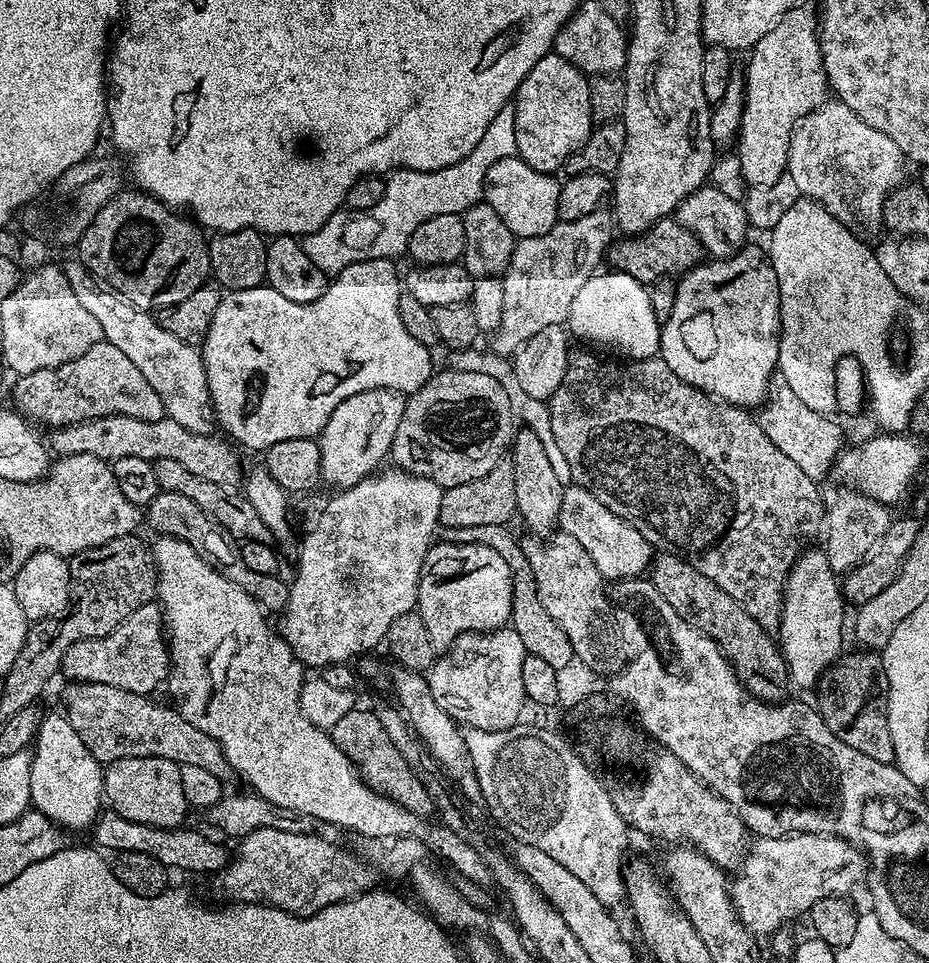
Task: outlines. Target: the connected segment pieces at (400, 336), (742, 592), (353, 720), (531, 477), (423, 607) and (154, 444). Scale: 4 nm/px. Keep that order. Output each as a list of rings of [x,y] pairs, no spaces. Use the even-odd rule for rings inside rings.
[[[392,260],[354,262],[350,266],[346,266],[346,270],[335,273],[326,294],[322,294],[322,298],[318,298],[312,304],[290,302],[290,298],[282,298],[282,294],[278,294],[278,290],[268,287],[267,283],[259,284],[250,290],[238,290],[237,292],[228,290],[221,295],[220,305],[218,310],[214,312],[212,325],[208,327],[208,333],[204,336],[202,355],[215,423],[219,427],[221,424],[233,436],[231,439],[241,449],[260,448],[259,450],[267,450],[270,446],[274,446],[274,442],[286,442],[286,438],[319,437],[330,418],[330,414],[334,414],[334,406],[338,406],[338,402],[346,402],[346,398],[350,398],[354,394],[375,388],[389,388],[401,394],[411,394],[417,392],[434,375],[432,356],[428,353],[431,352],[429,345],[417,342],[406,331],[406,326],[402,326],[402,314],[398,314],[398,302],[402,295],[402,276],[396,273],[394,265]]]
[[[573,351],[568,357],[566,378],[562,378],[562,386],[554,390],[551,400],[547,401],[550,430],[554,434],[554,442],[558,442],[567,464],[570,466],[572,484],[590,490],[618,518],[630,522],[634,530],[642,534],[649,544],[665,552],[675,552],[681,560],[685,560],[694,570],[706,574],[710,582],[722,586],[734,602],[738,602],[767,632],[775,633],[780,627],[780,619],[784,610],[784,587],[788,581],[790,570],[800,553],[813,543],[816,535],[821,535],[826,524],[826,500],[820,497],[821,485],[811,480],[787,454],[782,454],[778,446],[766,438],[766,430],[762,430],[759,419],[749,409],[737,408],[735,404],[717,402],[702,390],[691,388],[666,362],[659,358],[649,360],[633,360],[618,362],[599,360],[592,352]]]
[[[357,706],[350,710],[338,721],[338,726],[330,730],[333,742],[350,758],[350,762],[359,770],[361,778],[378,794],[398,802],[406,810],[425,818],[431,817],[434,812],[434,801],[428,785],[422,779],[416,777],[417,769],[406,762],[406,758],[390,742],[390,734],[386,734],[386,726],[376,716],[375,711],[367,712],[363,706]]]
[[[521,427],[512,437],[510,460],[514,470],[514,494],[519,519],[524,519],[525,526],[533,528],[537,537],[551,537],[560,523],[565,485],[560,484],[554,474],[546,450],[542,447],[542,438],[538,438],[534,430]]]
[[[436,542],[428,550],[428,556],[420,571],[416,608],[422,622],[426,622],[426,630],[430,630],[430,642],[434,642],[437,654],[449,651],[456,637],[464,632],[486,632],[494,628],[505,627],[512,619],[512,571],[495,550],[481,544],[454,544]]]
[[[103,416],[97,420],[84,420],[80,424],[65,424],[53,432],[56,433],[52,436],[52,444],[50,440],[50,448],[60,456],[94,454],[109,462],[118,458],[146,458],[151,461],[171,458],[181,466],[186,466],[190,474],[198,474],[198,478],[214,482],[214,486],[235,489],[242,480],[241,453],[231,443],[223,444],[215,440],[212,434],[203,436],[191,432],[186,430],[186,426],[167,418],[158,422],[142,422],[133,416]]]

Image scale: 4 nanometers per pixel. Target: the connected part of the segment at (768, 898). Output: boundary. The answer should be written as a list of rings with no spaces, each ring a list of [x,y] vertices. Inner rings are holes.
[[[809,832],[762,836],[751,841],[747,856],[731,881],[732,905],[740,921],[763,938],[783,929],[787,920],[803,912],[804,915],[811,913],[822,898],[848,896],[851,888],[858,887],[863,880],[865,883],[869,872],[864,853],[841,836]]]

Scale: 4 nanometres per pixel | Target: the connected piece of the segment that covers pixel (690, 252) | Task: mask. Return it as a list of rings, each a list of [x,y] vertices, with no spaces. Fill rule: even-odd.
[[[669,218],[658,221],[637,236],[615,241],[609,249],[608,262],[615,271],[627,273],[644,285],[651,286],[654,281],[684,275],[699,265],[705,256],[704,247],[693,232],[686,230],[674,218]]]

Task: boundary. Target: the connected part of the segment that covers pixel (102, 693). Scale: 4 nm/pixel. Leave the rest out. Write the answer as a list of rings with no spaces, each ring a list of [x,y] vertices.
[[[79,682],[65,685],[63,715],[101,766],[118,762],[118,758],[166,758],[179,765],[202,766],[222,782],[233,779],[232,767],[219,742],[198,730],[194,722],[186,722],[175,707],[155,704],[148,696],[118,690],[118,686]]]

